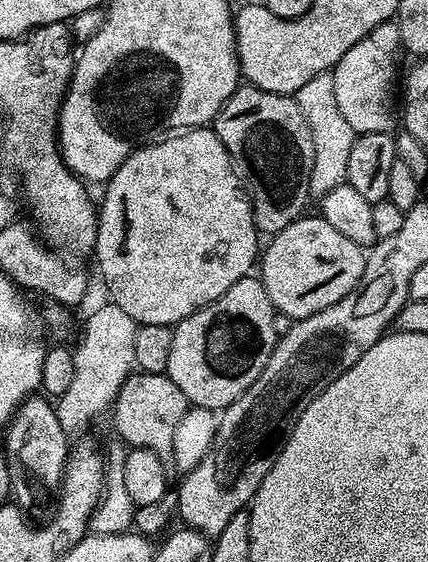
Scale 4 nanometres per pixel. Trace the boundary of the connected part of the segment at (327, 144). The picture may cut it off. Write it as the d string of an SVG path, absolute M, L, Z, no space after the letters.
M333 73L312 76L304 88L296 95L300 112L304 112L304 120L308 120L308 132L312 132L312 176L310 177L310 193L321 196L332 192L341 182L346 181L348 172L348 156L352 153L355 132L352 124L344 120L340 107L336 105L336 88Z

